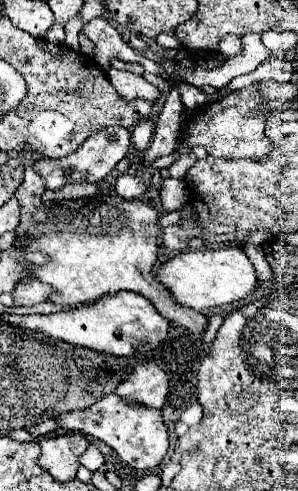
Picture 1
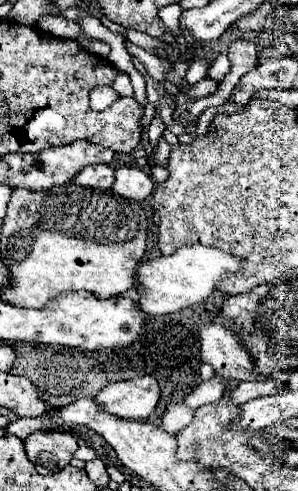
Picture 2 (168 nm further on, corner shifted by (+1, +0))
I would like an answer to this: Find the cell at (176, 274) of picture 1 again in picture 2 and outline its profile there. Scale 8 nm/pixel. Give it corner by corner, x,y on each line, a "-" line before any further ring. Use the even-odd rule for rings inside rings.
199,244
179,248
171,256
159,256
155,260
143,262
137,270
137,282
139,282
137,304
149,316
171,314
183,310
185,306
199,304
217,290
217,282
225,272
235,272
239,268
239,262
241,262
239,258
221,252
219,248
209,248

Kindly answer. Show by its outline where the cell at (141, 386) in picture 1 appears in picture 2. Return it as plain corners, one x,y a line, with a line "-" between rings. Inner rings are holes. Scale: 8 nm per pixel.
153,376
107,384
93,398
109,414
123,420
147,420
159,402
159,384

